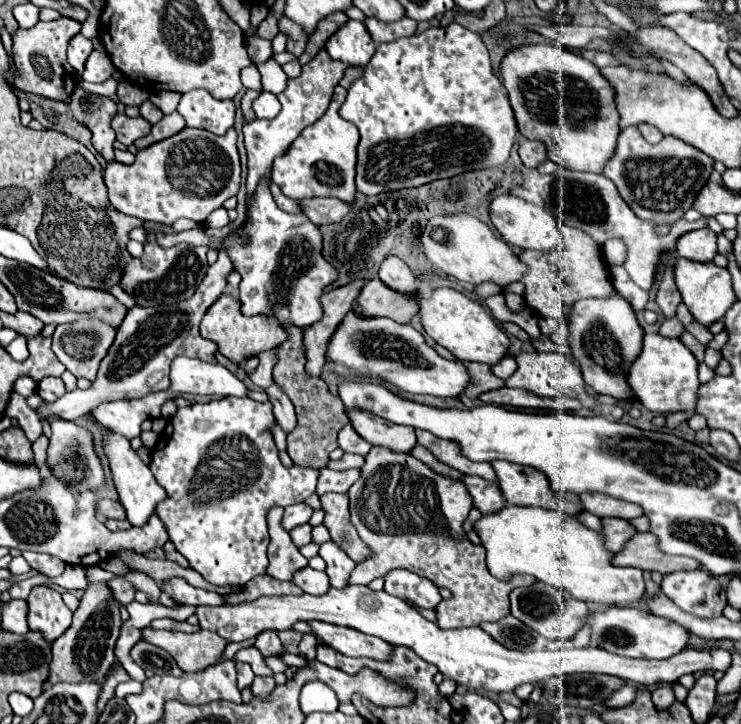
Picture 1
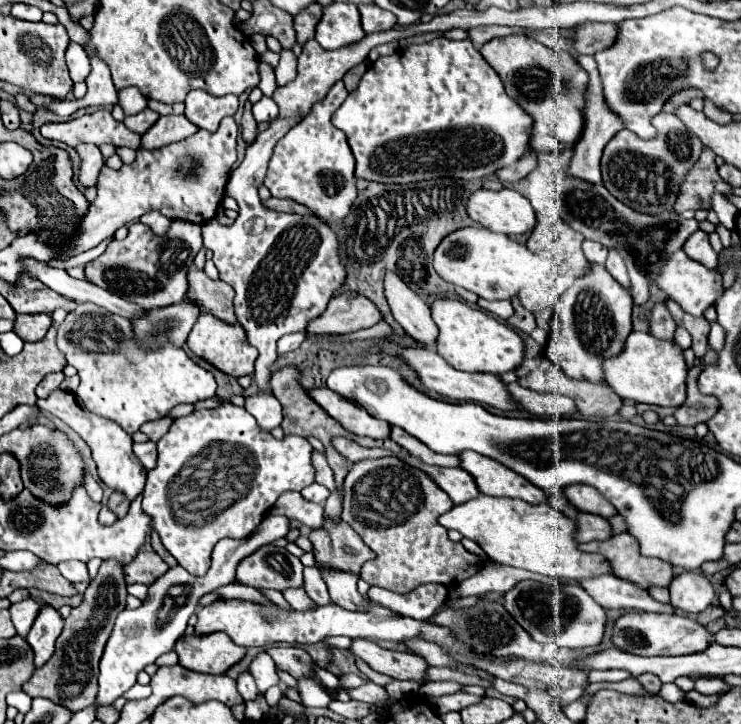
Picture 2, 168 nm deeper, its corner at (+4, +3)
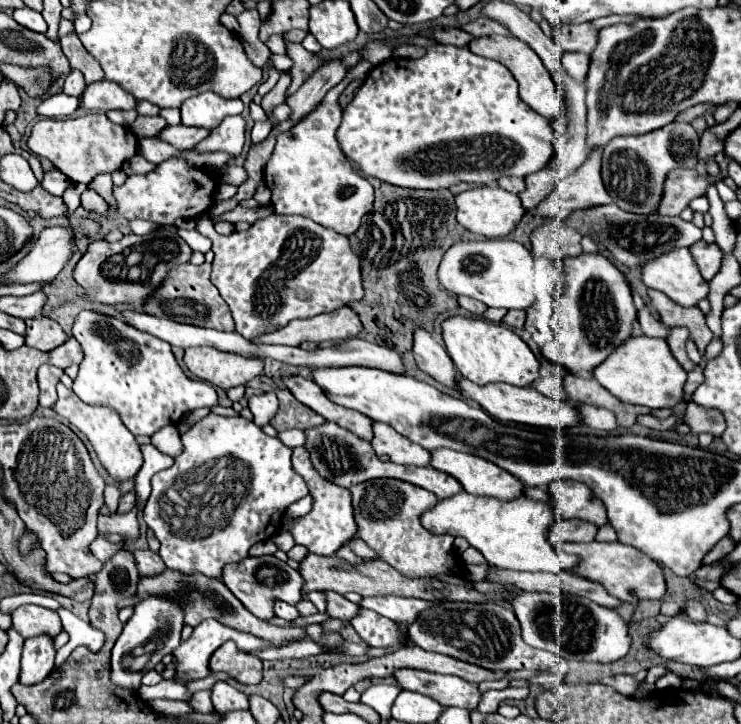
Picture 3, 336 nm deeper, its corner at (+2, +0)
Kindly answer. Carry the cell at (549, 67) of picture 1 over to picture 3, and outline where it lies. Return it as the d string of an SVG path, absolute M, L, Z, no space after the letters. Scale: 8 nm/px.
M487 36L487 38L475 38L469 44L469 50L475 52L477 56L483 58L491 58L501 62L517 80L519 84L519 98L531 106L533 110L537 110L541 116L549 118L555 126L557 138L565 134L567 128L567 104L563 100L563 96L557 92L557 86L553 82L553 76L549 76L549 70L545 68L545 64L541 64L541 58L529 48L529 44L513 38L513 36Z

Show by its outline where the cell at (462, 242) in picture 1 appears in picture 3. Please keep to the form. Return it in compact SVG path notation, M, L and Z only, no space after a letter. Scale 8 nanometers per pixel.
M461 240L445 252L437 278L453 294L475 298L493 308L527 310L535 298L553 296L560 266L561 256L533 256L531 250L513 240Z

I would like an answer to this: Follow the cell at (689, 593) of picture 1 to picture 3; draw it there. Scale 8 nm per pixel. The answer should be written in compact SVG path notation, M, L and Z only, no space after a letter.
M687 598L685 614L687 614L689 620L693 620L693 622L705 622L705 618L707 618L707 612L705 612L703 604L697 602L697 600L693 600L693 598Z

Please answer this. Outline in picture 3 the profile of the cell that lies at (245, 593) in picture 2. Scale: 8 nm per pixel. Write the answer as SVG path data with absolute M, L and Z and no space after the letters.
M275 602L275 616L279 618L285 618L285 620L293 620L299 616L299 612L295 610L295 606L289 606L289 604L283 604L283 602Z

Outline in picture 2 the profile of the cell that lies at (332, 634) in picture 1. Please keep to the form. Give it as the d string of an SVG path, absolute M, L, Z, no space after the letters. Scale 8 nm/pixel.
M355 639L351 653L361 657L371 669L389 675L393 679L403 679L403 681L417 681L417 683L427 683L427 661L415 653L409 651L387 651L379 647L373 641L367 639Z

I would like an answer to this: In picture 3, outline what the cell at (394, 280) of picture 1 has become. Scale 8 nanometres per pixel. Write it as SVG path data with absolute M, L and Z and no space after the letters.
M415 328L413 334L413 356L417 366L431 374L437 382L455 388L455 378L459 376L453 360L445 352L445 348L433 338L433 334L425 328Z

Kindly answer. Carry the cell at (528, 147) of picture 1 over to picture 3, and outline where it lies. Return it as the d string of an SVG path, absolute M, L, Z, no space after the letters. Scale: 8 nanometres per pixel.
M505 176L505 178L497 180L497 184L499 184L503 190L509 190L509 192L513 192L513 194L523 192L523 188L525 188L525 180L523 180L523 178L515 178L515 176Z

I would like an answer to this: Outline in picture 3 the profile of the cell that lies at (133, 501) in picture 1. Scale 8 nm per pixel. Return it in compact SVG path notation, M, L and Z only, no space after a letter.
M63 384L57 386L57 394L59 400L55 404L55 412L59 416L63 416L65 420L69 420L73 426L77 426L87 440L91 442L91 446L95 448L103 468L107 470L107 474L115 480L115 482L123 482L123 480L131 480L137 476L137 472L141 470L143 464L143 456L139 450L139 444L135 442L135 436L125 428L125 424L121 422L119 414L111 408L99 408L99 406L89 406L85 402L81 402L69 388L65 388Z

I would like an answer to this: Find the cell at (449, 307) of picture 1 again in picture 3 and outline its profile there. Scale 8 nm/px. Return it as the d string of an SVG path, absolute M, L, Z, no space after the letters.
M451 316L441 324L441 328L447 354L451 356L455 368L461 372L461 376L475 384L507 382L513 386L527 386L539 376L539 362L531 348L513 330L501 324L483 318Z

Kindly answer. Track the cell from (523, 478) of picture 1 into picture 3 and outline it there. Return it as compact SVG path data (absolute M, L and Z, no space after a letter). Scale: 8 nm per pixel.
M441 448L441 450L433 450L431 452L431 466L451 474L453 478L457 478L463 486L465 492L471 492L475 496L491 496L491 498L499 498L499 500L515 500L523 496L523 484L509 472L501 470L499 466L495 466L493 462L473 456L473 454L465 454L465 452L457 452L457 450L449 450L449 448Z

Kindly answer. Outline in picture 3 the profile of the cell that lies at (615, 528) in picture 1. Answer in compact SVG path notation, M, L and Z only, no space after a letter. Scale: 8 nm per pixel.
M557 520L549 530L549 542L593 542L597 536L597 526L585 520Z

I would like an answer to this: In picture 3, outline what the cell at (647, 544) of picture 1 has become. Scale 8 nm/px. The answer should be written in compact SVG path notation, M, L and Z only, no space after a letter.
M563 542L557 546L557 550L561 550L563 554L581 556L581 562L577 564L575 572L589 580L601 582L611 596L615 596L623 602L637 604L639 600L647 600L647 598L663 598L667 592L667 584L665 584L661 566L657 562L649 560L645 554L637 552L633 546L627 546L621 542L589 542L589 544Z

